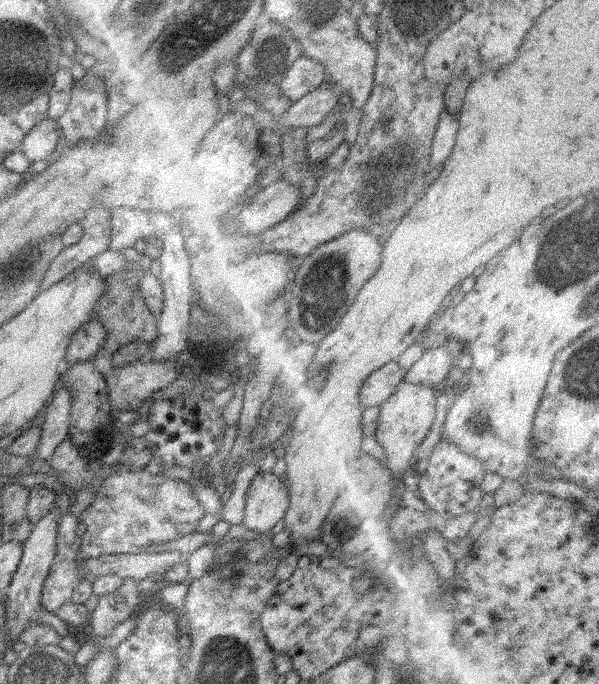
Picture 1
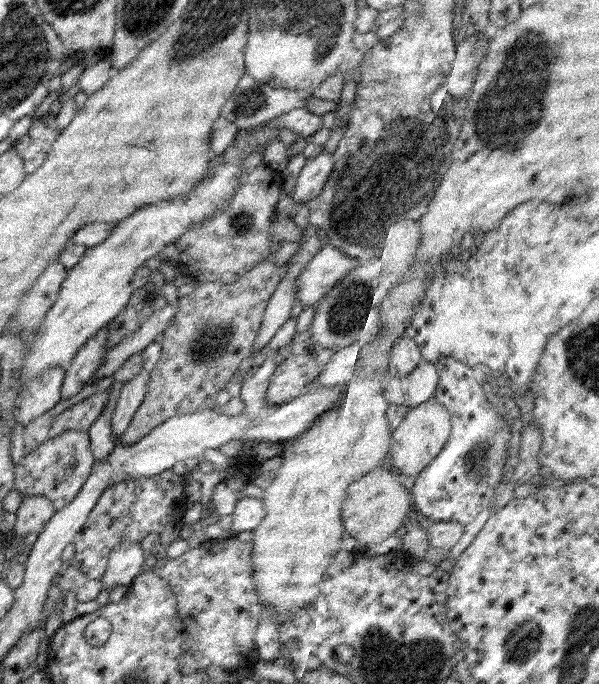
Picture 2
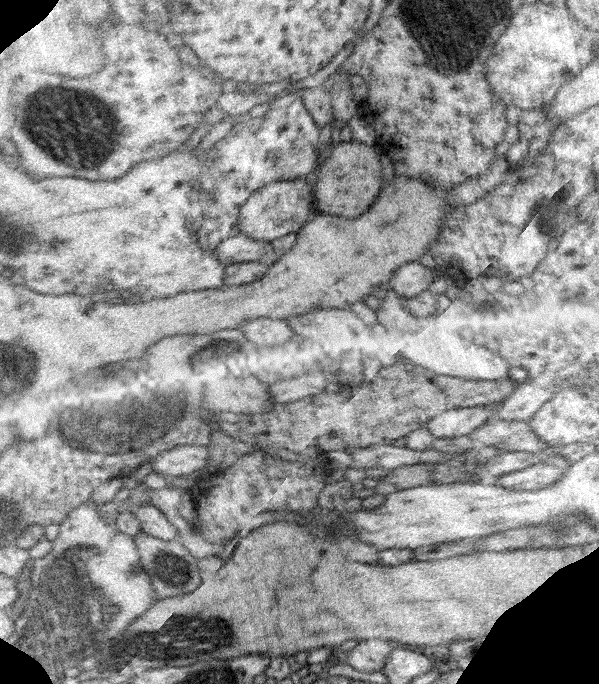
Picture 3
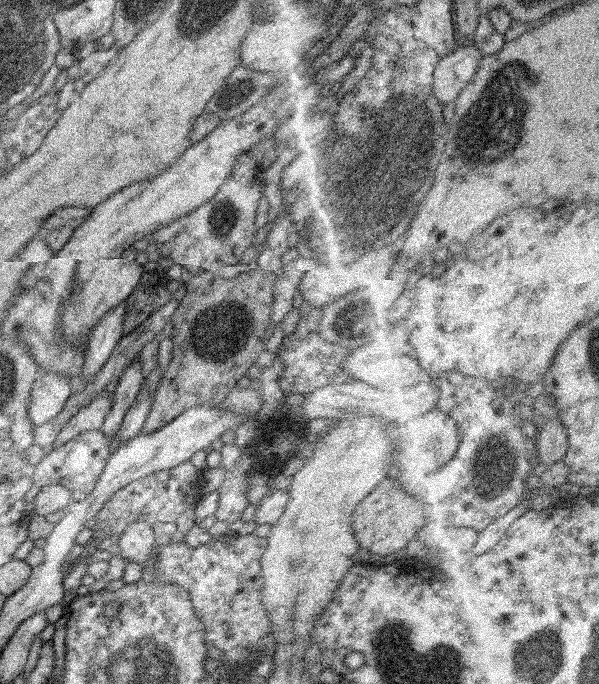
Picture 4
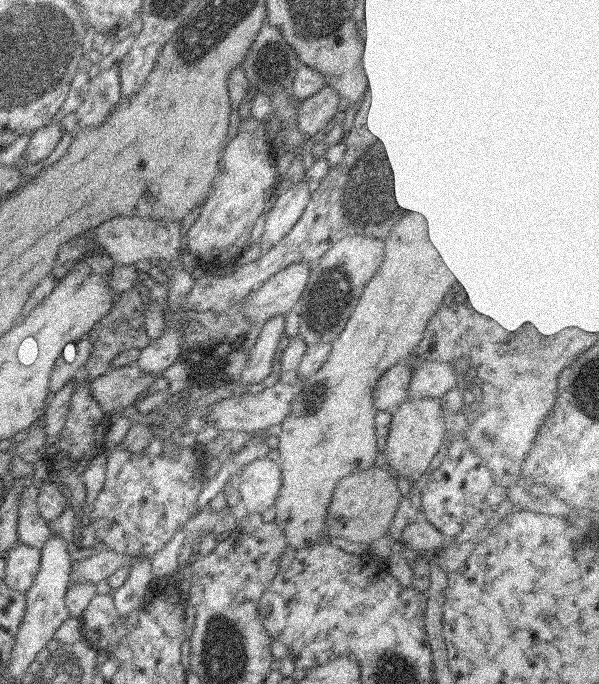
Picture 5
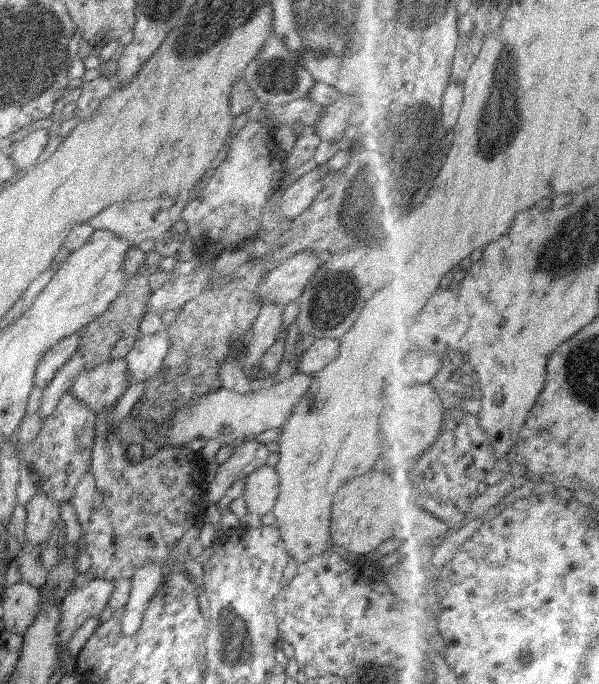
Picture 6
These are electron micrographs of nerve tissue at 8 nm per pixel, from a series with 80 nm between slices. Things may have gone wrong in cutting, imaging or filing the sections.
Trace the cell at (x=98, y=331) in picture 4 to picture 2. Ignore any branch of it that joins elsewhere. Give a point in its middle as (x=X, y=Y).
(x=80, y=373)

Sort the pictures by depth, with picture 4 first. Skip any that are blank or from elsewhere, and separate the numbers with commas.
4, 2, 3, 6, 5, 1

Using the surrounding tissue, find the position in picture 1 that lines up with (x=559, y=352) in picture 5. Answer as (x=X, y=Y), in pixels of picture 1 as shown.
(x=551, y=332)

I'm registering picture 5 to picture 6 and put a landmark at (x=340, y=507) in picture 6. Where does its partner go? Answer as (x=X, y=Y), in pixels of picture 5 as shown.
(x=340, y=502)

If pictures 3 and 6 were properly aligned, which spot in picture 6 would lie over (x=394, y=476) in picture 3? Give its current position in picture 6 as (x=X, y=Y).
(x=143, y=289)

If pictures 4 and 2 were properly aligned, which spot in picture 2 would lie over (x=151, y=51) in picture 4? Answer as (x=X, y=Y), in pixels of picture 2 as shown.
(x=157, y=61)

